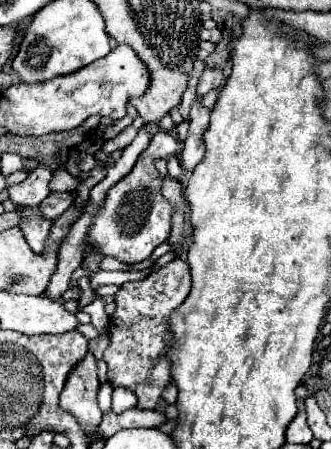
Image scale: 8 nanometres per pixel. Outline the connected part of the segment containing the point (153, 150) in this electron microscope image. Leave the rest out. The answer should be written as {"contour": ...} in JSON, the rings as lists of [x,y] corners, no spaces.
{"contour":[[[156,132],[152,136],[150,146],[138,156],[132,172],[122,178],[114,188],[106,194],[106,202],[100,208],[94,224],[90,226],[90,234],[86,244],[98,248],[104,256],[118,258],[124,264],[136,264],[146,260],[156,246],[160,246],[172,226],[172,204],[162,196],[162,182],[164,176],[156,170],[154,162],[158,158],[170,158],[180,152],[180,142],[172,132]]]}

